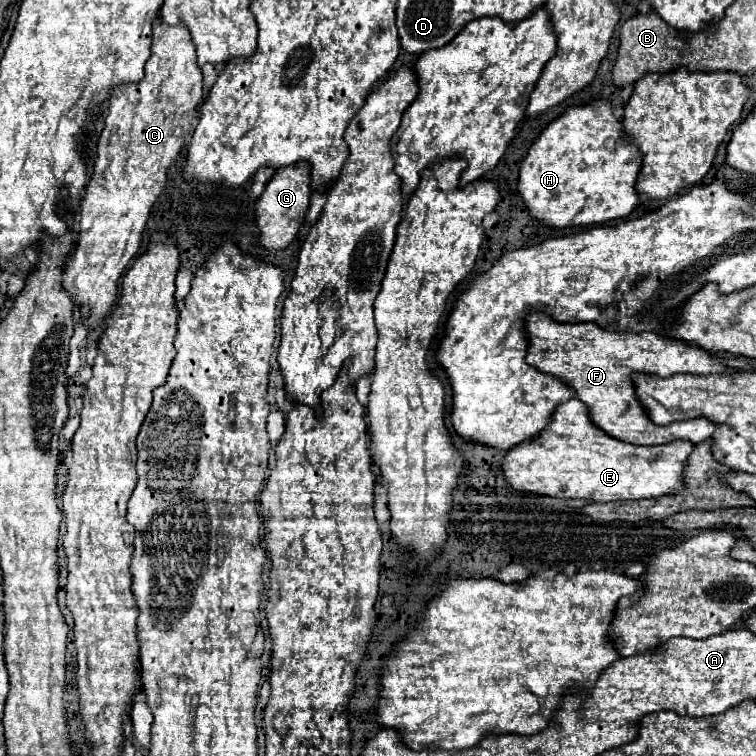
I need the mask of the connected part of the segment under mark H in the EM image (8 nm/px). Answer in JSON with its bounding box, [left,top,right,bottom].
[517,102,641,228]

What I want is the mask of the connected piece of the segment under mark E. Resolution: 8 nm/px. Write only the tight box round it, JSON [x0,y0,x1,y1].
[503,400,693,502]

